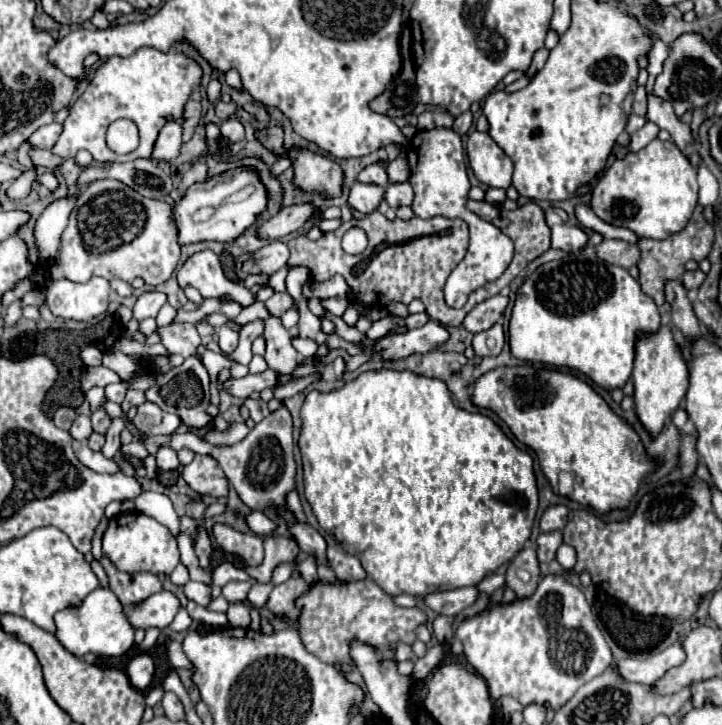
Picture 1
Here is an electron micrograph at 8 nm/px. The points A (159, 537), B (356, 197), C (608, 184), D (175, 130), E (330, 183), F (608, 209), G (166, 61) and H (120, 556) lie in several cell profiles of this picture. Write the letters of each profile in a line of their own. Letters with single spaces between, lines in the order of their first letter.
A H
B
C F
D
E
G

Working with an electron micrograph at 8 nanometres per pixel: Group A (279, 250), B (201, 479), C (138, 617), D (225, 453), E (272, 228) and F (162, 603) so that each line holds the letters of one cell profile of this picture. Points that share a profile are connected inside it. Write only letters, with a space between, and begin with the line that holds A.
A
B
C F
D
E

